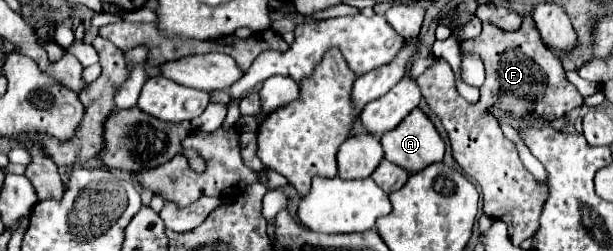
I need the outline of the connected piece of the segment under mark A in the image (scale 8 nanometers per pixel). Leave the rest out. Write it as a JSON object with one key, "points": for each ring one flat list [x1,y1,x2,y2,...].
{"points":[[413,109,395,129,383,133,381,145,385,151,385,159,407,169,409,173,421,171,431,163,443,161,443,153,445,153,445,141,441,139,441,135,435,129,435,125,431,123,431,119,421,109]]}

